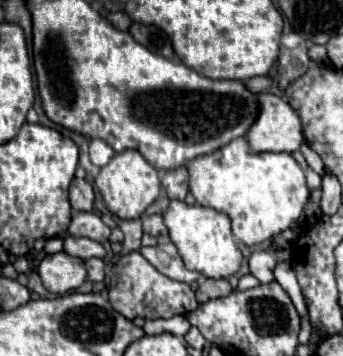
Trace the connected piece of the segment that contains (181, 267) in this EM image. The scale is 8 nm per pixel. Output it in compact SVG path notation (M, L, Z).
M159 242L157 246L141 246L139 250L161 274L169 276L171 280L179 280L179 282L195 282L199 278L199 272L187 270L175 244L173 242Z

